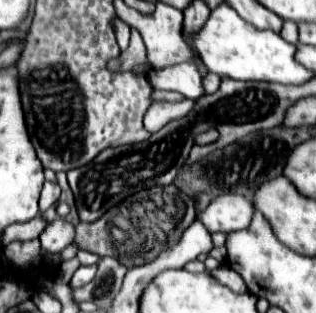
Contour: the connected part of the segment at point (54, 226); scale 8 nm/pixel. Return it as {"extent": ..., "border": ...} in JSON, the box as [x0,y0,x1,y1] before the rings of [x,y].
{"extent":[39,219,73,253],"border":[[[55,219],[51,221],[45,231],[39,235],[41,239],[41,247],[47,253],[59,253],[63,251],[71,241],[73,241],[73,225],[65,223],[63,219]]]}

